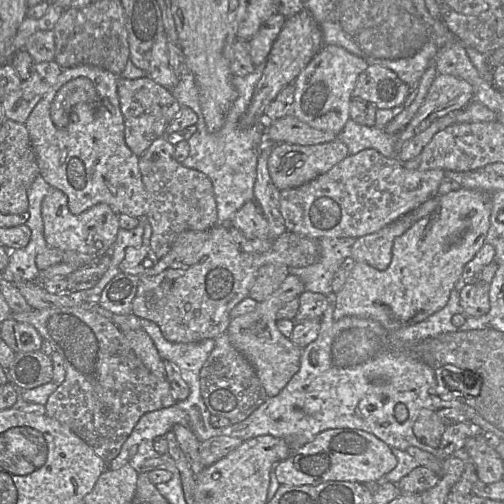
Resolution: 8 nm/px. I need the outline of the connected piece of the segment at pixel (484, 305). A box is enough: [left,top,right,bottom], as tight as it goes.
[460,261,497,318]

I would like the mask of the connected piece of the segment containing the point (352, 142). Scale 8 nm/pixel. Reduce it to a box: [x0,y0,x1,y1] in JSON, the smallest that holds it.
[338,118,398,158]

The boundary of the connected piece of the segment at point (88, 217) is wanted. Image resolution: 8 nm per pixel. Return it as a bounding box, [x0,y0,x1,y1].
[42,189,120,256]

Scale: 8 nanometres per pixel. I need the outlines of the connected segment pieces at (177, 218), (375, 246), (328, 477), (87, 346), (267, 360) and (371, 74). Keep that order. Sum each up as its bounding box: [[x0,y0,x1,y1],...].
[[139,137,218,259],[351,196,439,271],[275,429,397,486],[11,306,177,463],[227,274,304,397],[353,65,410,109]]

